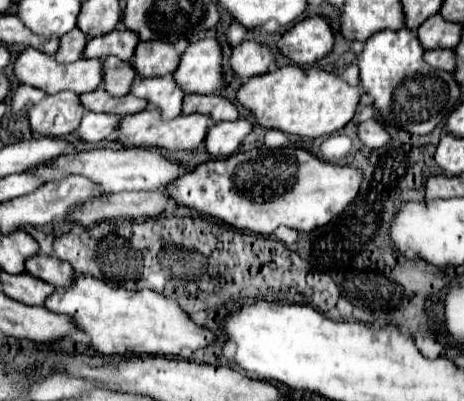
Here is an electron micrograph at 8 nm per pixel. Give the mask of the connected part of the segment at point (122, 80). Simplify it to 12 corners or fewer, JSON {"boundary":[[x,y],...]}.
{"boundary":[[104,58],[104,88],[126,96],[138,74],[132,62]]}

